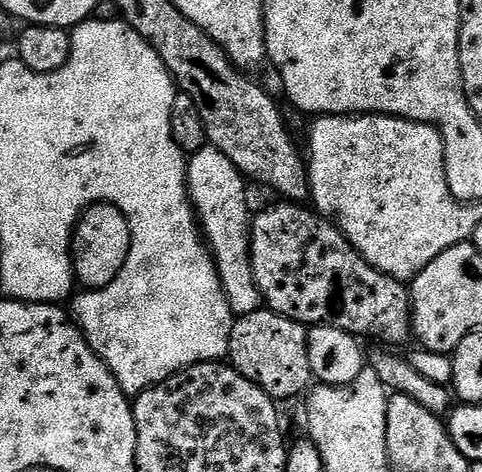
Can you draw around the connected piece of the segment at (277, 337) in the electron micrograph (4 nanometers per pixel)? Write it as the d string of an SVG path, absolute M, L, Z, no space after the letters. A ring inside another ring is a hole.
M268 310L252 312L234 319L227 360L239 370L239 374L243 374L243 378L255 382L255 386L262 388L277 402L289 400L292 396L299 395L301 391L304 393L313 380L311 358L309 357L309 334L306 325L295 322L291 318L283 318Z

